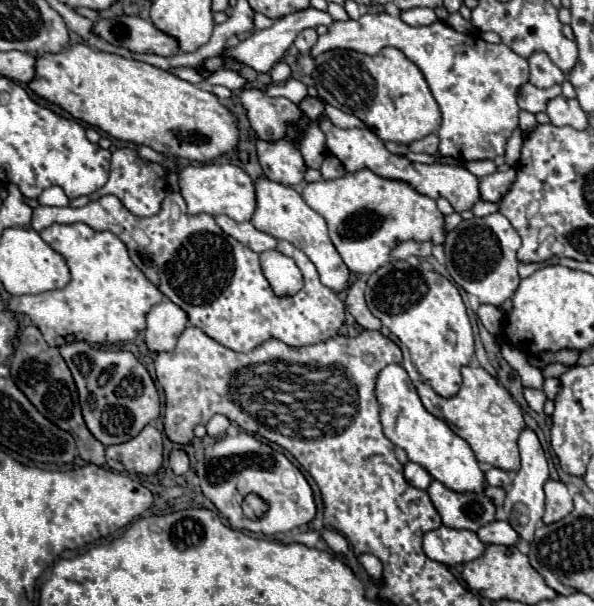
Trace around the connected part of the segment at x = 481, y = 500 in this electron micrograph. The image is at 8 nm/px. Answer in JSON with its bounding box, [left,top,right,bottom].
[428,480,496,532]

